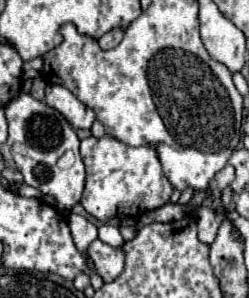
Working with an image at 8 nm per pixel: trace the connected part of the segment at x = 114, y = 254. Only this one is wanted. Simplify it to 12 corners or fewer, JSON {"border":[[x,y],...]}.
{"border":[[97,238],[87,256],[103,282],[123,272],[123,246],[113,248]]}

